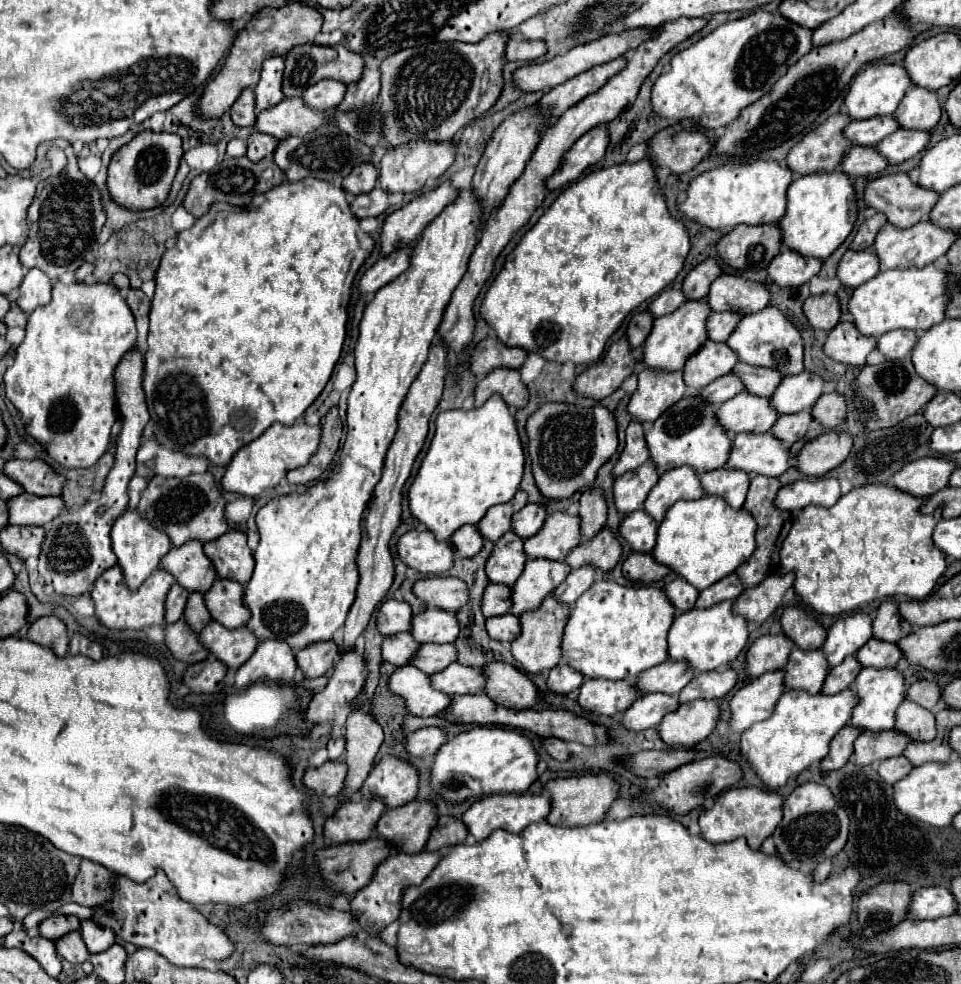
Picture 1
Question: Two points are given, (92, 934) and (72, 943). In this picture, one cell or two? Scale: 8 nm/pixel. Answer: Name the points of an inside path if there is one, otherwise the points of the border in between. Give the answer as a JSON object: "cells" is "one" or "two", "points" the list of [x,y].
{"cells":"two","points":[[80,931],[81,936],[83,937],[85,944],[87,945],[87,950],[89,950],[90,952],[90,955]]}

